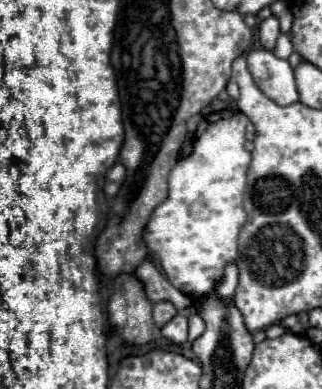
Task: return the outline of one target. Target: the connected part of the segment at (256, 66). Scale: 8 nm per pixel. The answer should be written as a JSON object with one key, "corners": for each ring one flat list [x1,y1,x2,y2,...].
{"corners":[[254,50,248,54,248,70,256,86,278,106,298,102,294,70,288,60,282,60,268,50]]}

